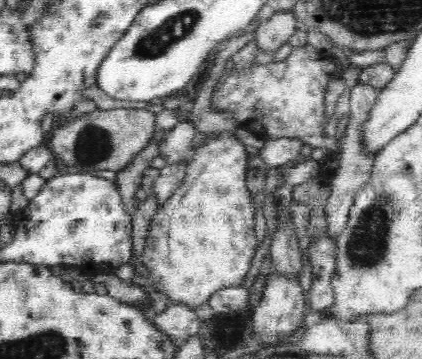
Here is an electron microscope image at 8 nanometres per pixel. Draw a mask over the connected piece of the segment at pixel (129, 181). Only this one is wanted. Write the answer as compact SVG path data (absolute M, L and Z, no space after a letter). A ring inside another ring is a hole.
M158 130L154 138L140 150L136 156L115 176L115 185L120 191L125 211L132 215L136 208L136 190L141 188L141 178L149 162L159 153L159 142L165 137L168 130Z

